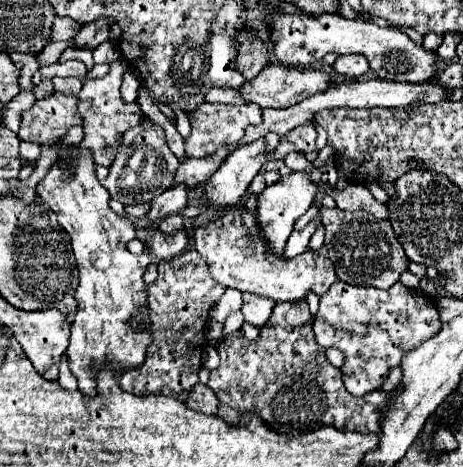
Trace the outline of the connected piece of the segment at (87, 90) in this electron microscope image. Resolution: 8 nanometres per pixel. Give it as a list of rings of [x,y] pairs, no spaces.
[[[114,60],[110,64],[110,70],[104,78],[96,80],[84,80],[84,86],[78,94],[78,112],[84,118],[84,140],[80,142],[82,148],[90,148],[94,152],[94,160],[100,162],[102,166],[110,166],[112,160],[116,158],[116,152],[120,148],[120,136],[144,120],[144,114],[138,106],[138,102],[124,102],[120,96],[120,84],[122,84],[122,74],[126,70],[126,64],[122,60]]]

